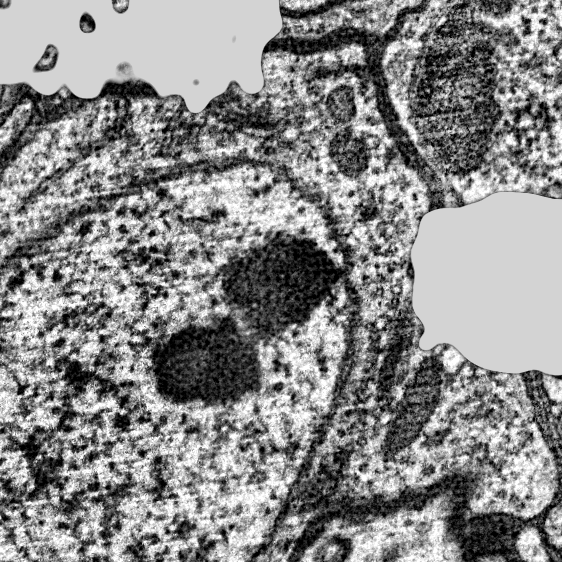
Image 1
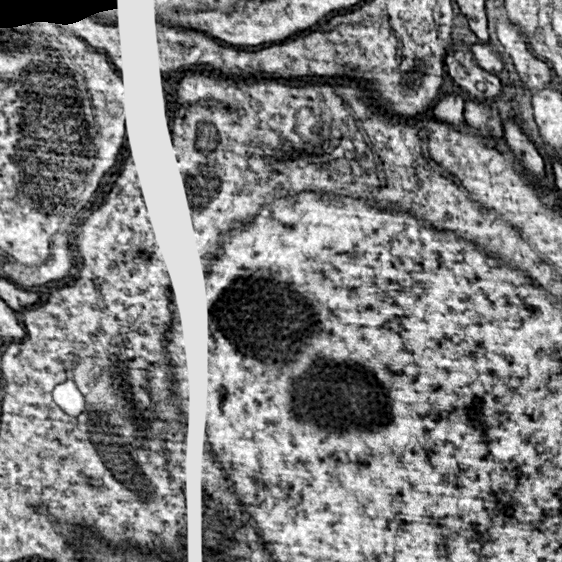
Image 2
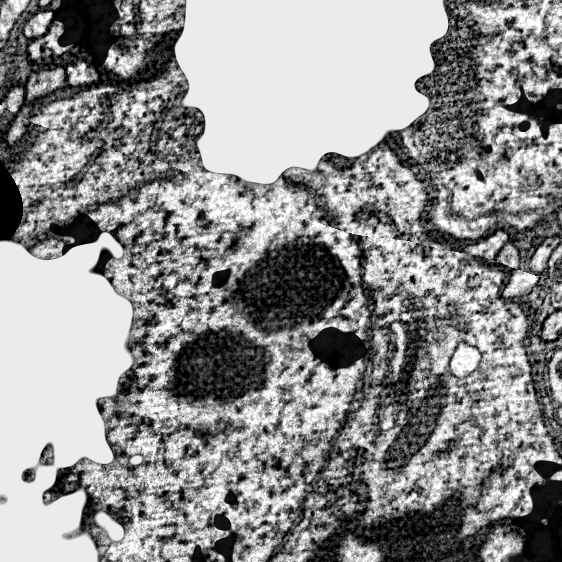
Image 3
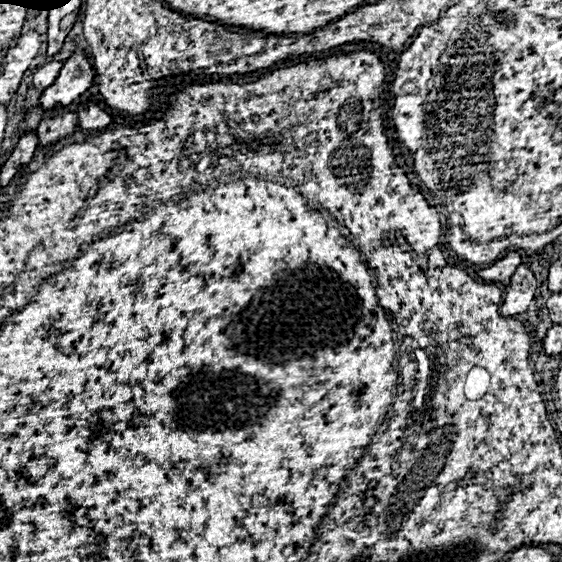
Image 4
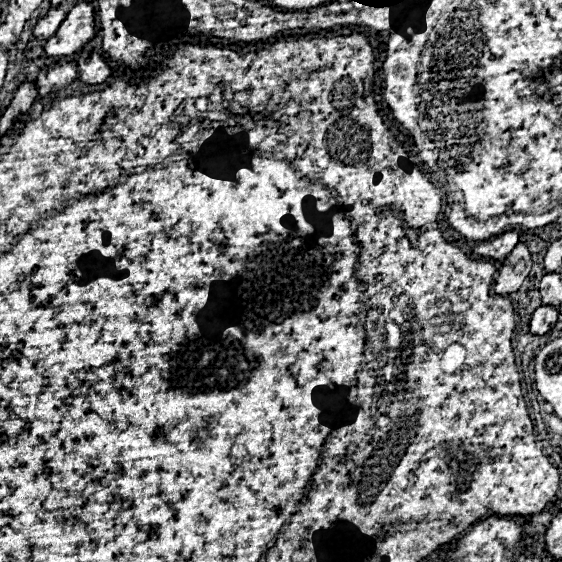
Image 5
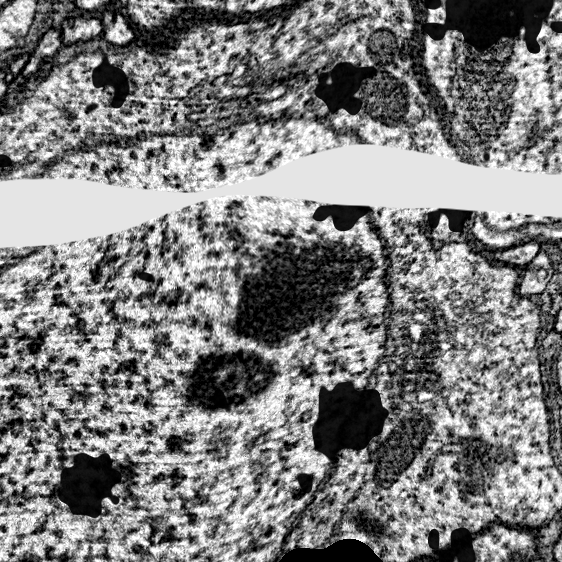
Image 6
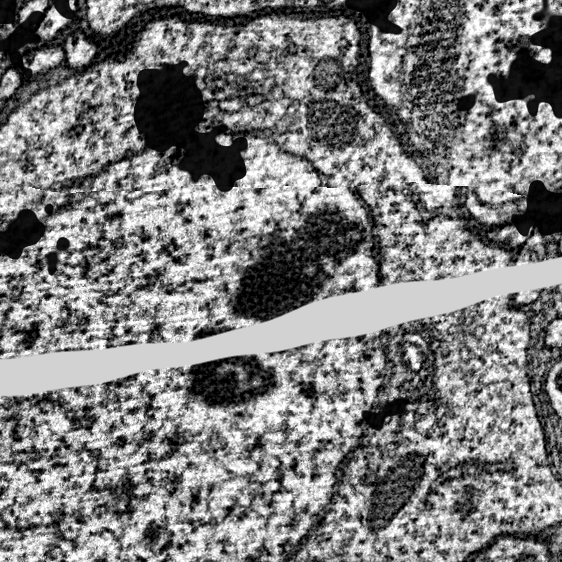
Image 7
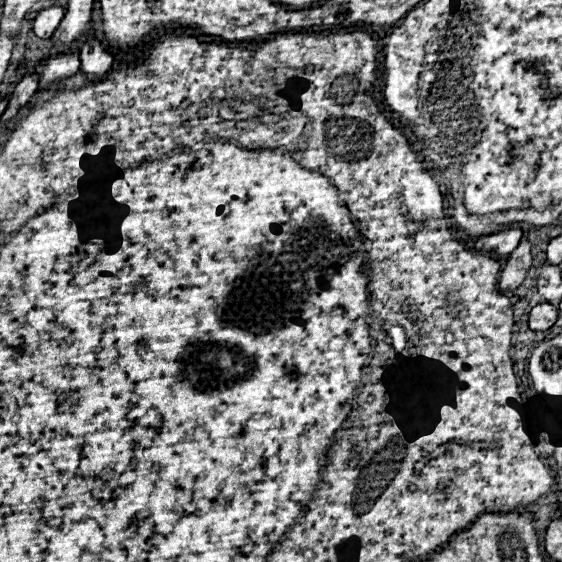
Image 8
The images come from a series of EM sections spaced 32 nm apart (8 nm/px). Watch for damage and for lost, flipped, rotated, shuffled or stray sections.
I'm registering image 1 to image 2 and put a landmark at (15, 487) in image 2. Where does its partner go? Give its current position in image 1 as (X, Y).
(513, 444)

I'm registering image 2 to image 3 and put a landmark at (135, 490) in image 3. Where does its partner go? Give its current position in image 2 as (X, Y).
(431, 518)

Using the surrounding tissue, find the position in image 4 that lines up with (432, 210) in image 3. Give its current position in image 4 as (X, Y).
(445, 236)

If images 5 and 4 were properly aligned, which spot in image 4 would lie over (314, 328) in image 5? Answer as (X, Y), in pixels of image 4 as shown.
(352, 361)

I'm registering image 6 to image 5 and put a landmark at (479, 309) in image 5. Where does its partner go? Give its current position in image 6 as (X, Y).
(503, 309)

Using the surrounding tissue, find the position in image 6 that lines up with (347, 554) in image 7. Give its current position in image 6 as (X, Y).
(352, 511)

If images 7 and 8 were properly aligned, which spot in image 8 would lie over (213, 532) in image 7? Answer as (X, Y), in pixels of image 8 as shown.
(198, 523)

